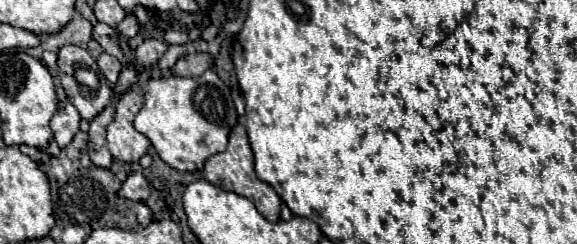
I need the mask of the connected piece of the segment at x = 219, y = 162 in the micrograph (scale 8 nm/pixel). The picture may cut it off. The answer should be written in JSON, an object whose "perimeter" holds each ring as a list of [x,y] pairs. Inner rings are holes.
{"perimeter":[[[236,124],[230,132],[230,142],[228,142],[228,148],[212,158],[206,160],[206,166],[202,170],[204,178],[208,182],[212,182],[214,186],[222,188],[222,190],[228,190],[228,192],[234,192],[234,194],[240,194],[248,200],[254,202],[256,210],[260,210],[260,214],[268,220],[268,222],[278,222],[280,220],[280,198],[278,194],[272,190],[270,184],[258,180],[256,172],[254,172],[254,154],[252,150],[248,148],[248,136],[246,136],[246,128],[242,124]]]}

